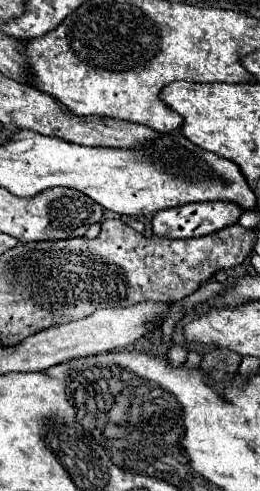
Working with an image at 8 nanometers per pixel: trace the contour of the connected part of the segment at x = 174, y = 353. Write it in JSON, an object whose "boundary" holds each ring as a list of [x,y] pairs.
{"boundary":[[[185,343],[185,345],[173,345],[171,349],[169,349],[169,361],[171,361],[171,365],[183,365],[185,363],[185,359],[187,359],[187,353],[189,353],[189,345]]]}

